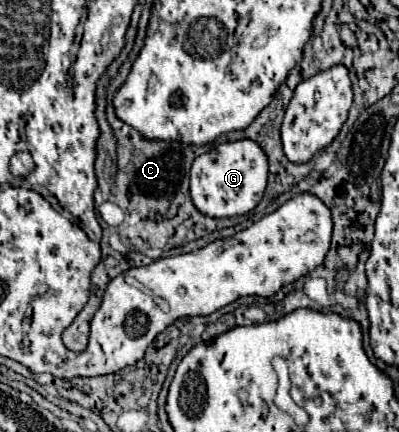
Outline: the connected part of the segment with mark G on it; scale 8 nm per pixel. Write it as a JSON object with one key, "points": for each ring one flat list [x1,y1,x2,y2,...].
{"points":[[253,139,221,143,199,155,191,167,191,199,209,217,237,217,253,211,267,187,269,163,263,147]]}

